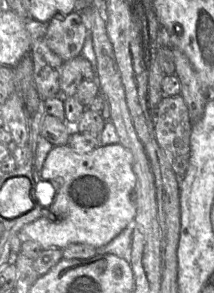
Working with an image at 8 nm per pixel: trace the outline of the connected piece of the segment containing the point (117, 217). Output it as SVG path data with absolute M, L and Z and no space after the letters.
M120 143L98 146L82 154L76 153L67 145L54 146L40 171L41 180L51 183L55 189L53 201L47 208L54 215L54 220L42 216L25 225L20 231L20 236L39 243L43 250L50 248L63 250L70 244L87 244L96 249L105 246L129 224L132 224L136 216L134 203L136 175L132 164L132 153Z

